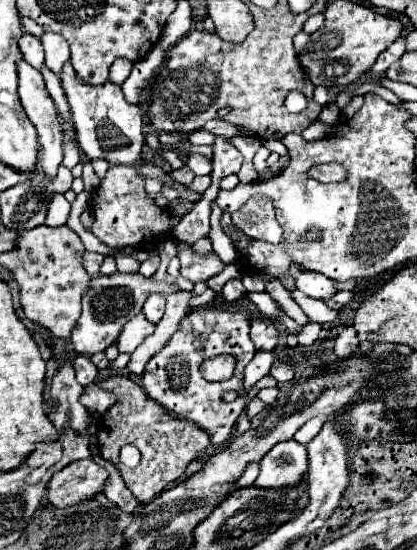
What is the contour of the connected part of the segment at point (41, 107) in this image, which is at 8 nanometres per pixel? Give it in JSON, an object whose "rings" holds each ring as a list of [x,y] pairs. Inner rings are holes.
{"rings":[[[20,60],[16,66],[18,66],[18,92],[20,92],[22,106],[24,106],[28,118],[32,120],[32,124],[38,130],[38,136],[40,136],[42,172],[52,180],[52,178],[56,178],[56,170],[62,164],[62,128],[60,128],[60,120],[56,116],[56,106],[54,106],[46,86],[44,86],[42,74],[36,68],[28,66],[28,62],[24,62],[24,60]]]}

